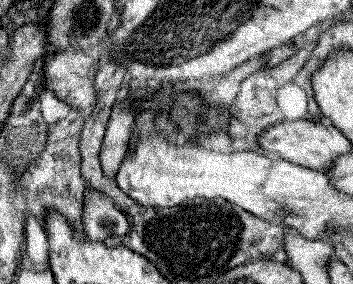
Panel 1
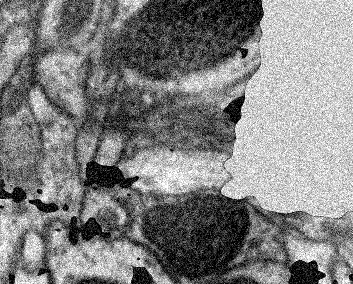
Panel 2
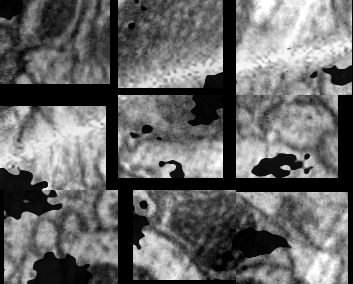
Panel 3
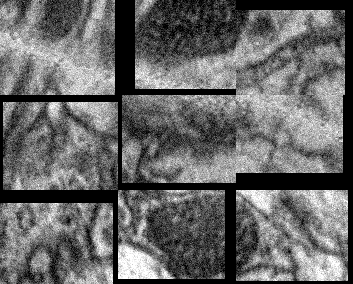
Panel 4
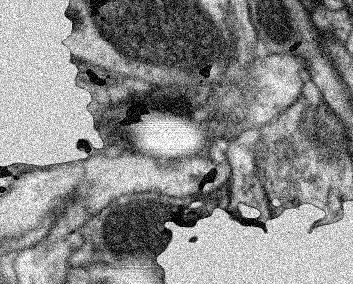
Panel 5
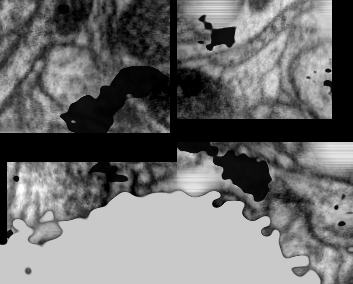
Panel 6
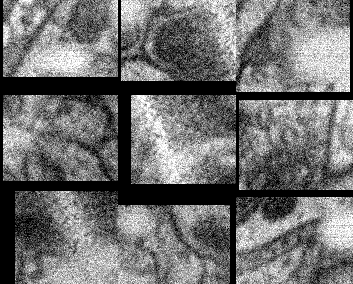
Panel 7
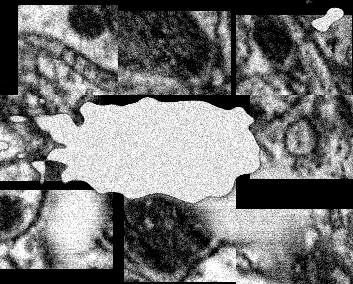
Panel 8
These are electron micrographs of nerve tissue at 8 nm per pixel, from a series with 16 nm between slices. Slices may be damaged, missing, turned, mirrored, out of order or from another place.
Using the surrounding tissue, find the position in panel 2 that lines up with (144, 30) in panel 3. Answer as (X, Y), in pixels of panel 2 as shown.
(167, 33)

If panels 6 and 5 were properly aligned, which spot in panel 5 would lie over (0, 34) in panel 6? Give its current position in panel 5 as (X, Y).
(347, 45)

